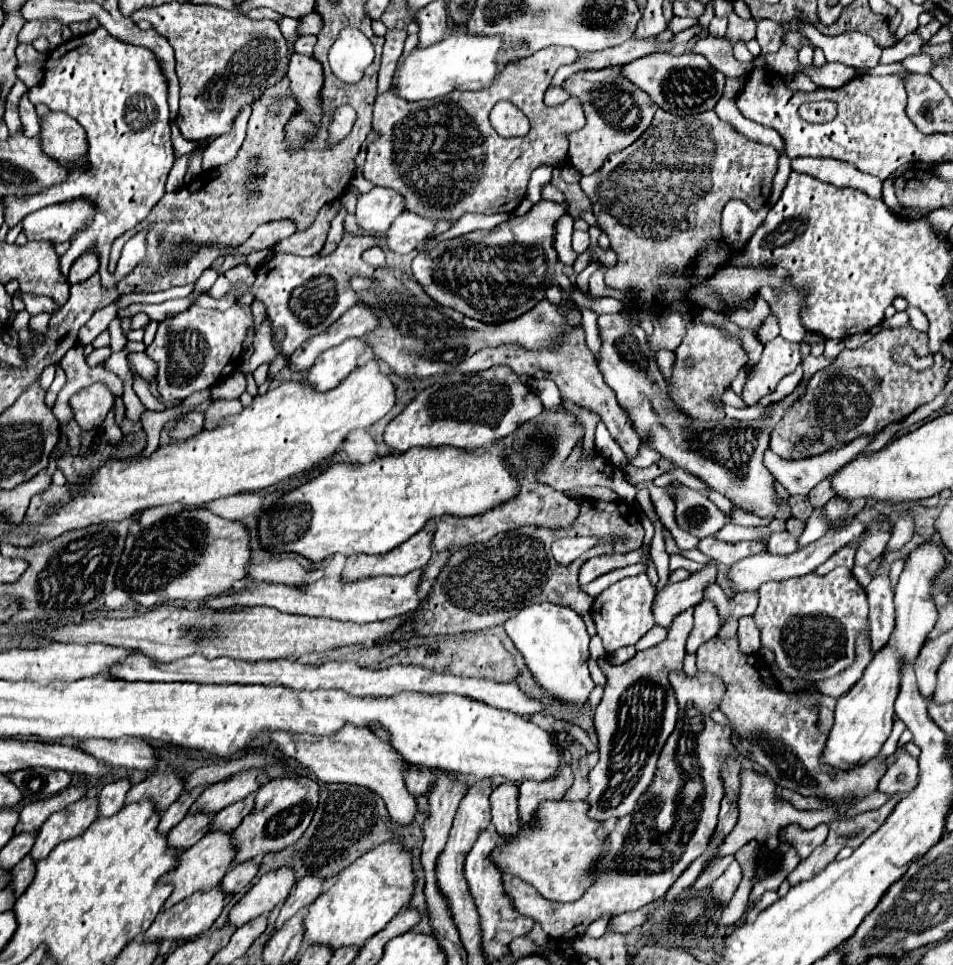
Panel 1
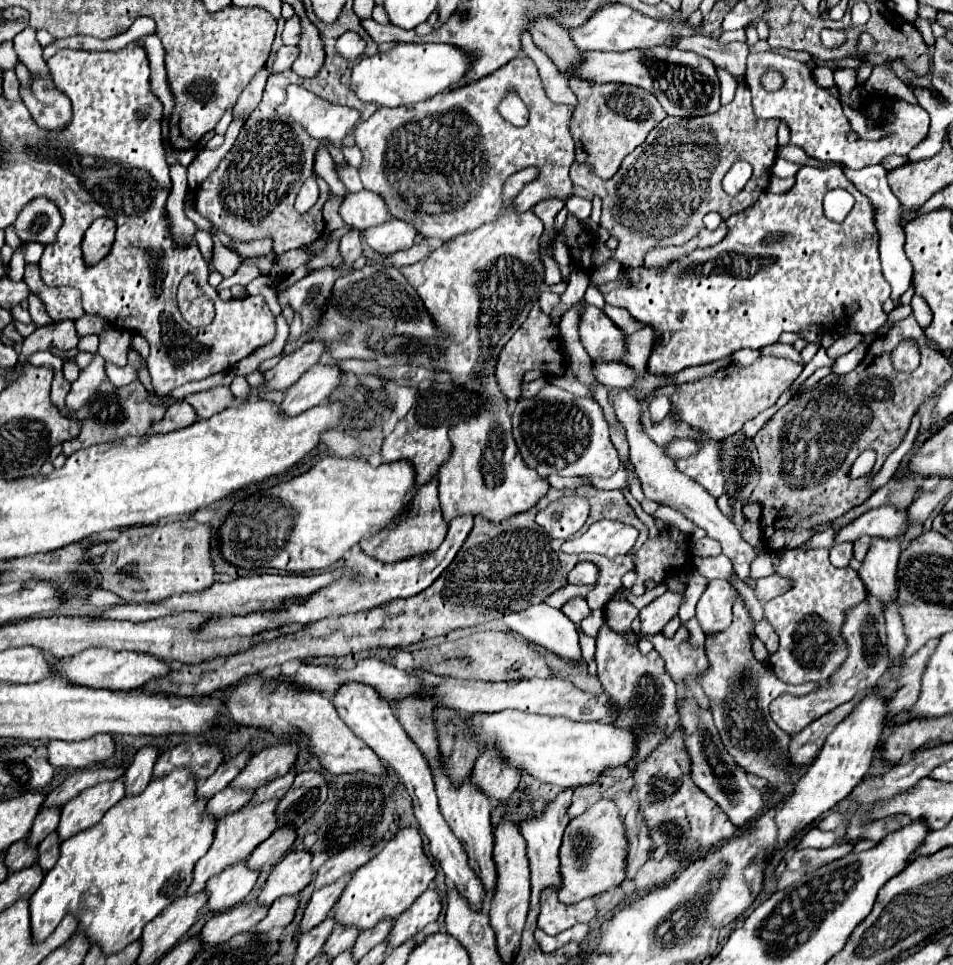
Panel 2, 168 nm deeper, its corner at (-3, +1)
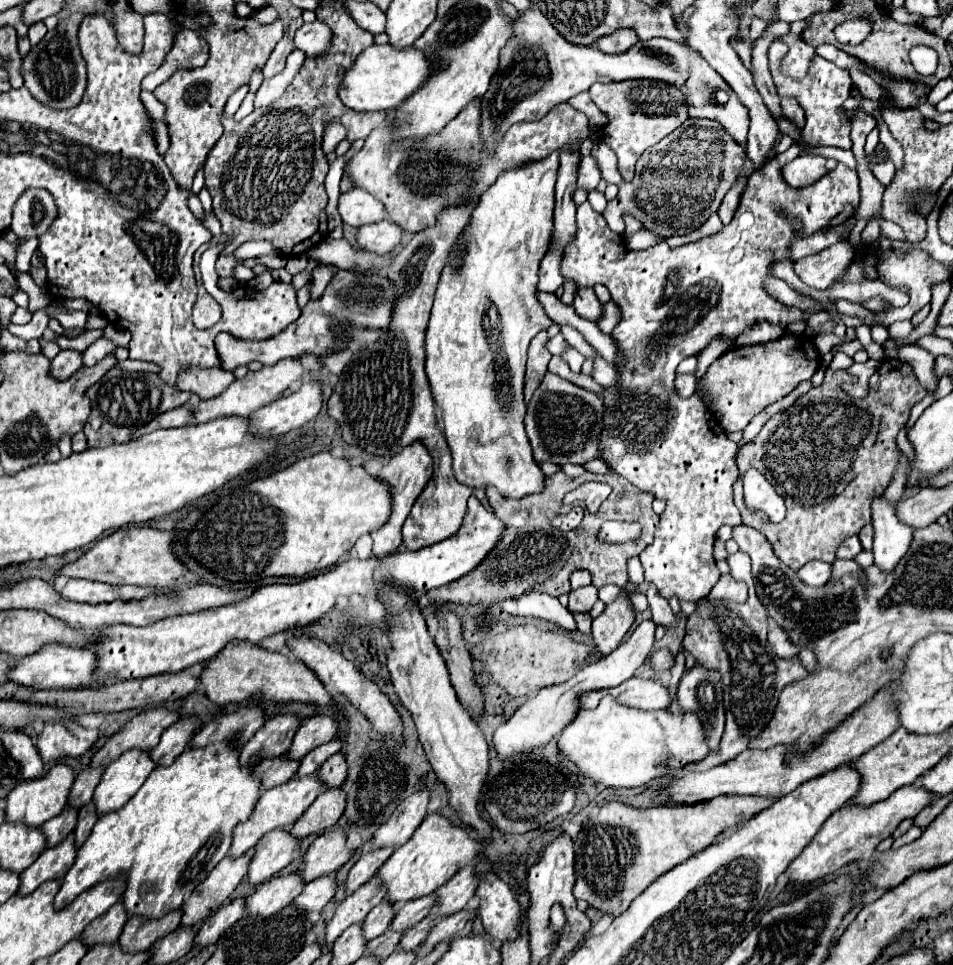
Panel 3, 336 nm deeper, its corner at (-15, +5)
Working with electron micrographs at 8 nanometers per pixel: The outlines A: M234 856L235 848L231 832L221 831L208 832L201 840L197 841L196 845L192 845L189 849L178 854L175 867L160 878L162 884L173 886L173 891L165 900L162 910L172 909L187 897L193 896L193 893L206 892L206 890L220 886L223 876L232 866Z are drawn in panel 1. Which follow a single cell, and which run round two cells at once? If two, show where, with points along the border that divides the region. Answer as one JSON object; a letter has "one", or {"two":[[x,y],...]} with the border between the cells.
{"A":"one"}

